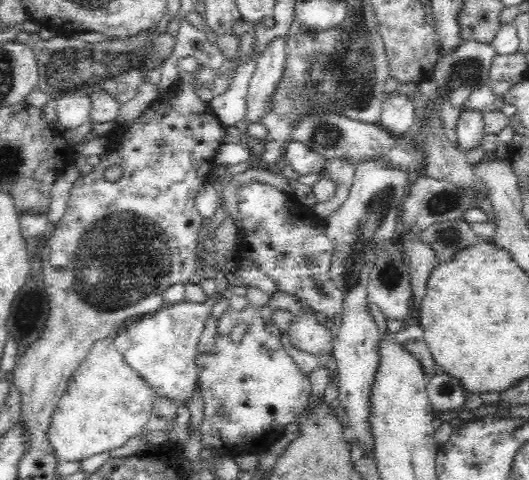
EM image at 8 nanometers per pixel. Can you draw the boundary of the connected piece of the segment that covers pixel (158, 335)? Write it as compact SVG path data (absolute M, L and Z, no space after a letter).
M208 298L206 303L181 301L160 307L156 313L141 316L127 322L112 340L116 349L123 353L132 366L152 388L157 400L169 401L178 408L188 409L198 393L198 372L193 362L199 340L204 331L206 317L214 310L217 299Z

